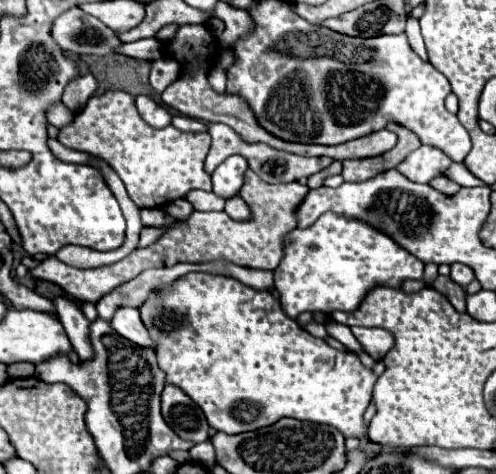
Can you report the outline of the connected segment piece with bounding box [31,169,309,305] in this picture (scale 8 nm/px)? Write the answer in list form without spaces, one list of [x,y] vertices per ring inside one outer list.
[[[251,169],[245,173],[245,183],[239,191],[239,197],[249,205],[251,219],[234,221],[225,211],[221,213],[193,213],[183,223],[167,229],[153,245],[145,249],[135,249],[119,263],[97,267],[97,269],[75,269],[71,265],[61,263],[57,257],[43,259],[31,275],[41,281],[49,281],[59,285],[69,297],[79,303],[97,303],[103,295],[121,287],[123,283],[135,279],[141,271],[151,267],[171,267],[175,263],[201,263],[224,259],[249,269],[269,269],[273,271],[283,259],[283,237],[297,227],[295,209],[303,203],[309,193],[309,187],[303,183],[279,183],[269,185],[263,183]]]

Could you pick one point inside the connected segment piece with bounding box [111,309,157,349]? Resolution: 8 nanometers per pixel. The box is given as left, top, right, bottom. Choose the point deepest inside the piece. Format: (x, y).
(127, 323)

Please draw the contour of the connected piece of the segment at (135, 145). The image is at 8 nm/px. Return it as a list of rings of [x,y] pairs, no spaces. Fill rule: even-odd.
[[[105,91],[103,95],[91,97],[87,101],[87,105],[79,113],[75,113],[73,121],[59,129],[57,141],[69,149],[83,151],[83,153],[95,155],[99,159],[105,159],[113,167],[113,171],[121,177],[121,181],[127,187],[129,197],[133,199],[133,203],[139,209],[159,207],[159,197],[161,197],[161,207],[165,207],[169,201],[181,199],[193,189],[211,191],[211,175],[203,169],[209,145],[211,145],[209,133],[183,133],[183,131],[175,129],[173,125],[167,125],[163,129],[155,129],[139,117],[137,107],[135,107],[135,99],[123,91]]]

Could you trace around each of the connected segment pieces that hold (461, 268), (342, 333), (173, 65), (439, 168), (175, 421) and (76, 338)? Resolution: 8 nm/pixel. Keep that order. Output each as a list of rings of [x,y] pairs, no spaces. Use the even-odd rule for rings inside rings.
[[[453,263],[451,265],[451,279],[455,283],[459,283],[461,287],[469,285],[473,281],[473,271],[467,267],[467,265],[461,265],[461,263]]]
[[[331,321],[331,323],[325,325],[325,329],[327,329],[327,333],[329,333],[333,339],[337,339],[337,341],[339,341],[341,345],[345,345],[347,349],[351,349],[351,351],[363,351],[363,349],[357,345],[357,339],[353,339],[353,333],[351,333],[349,327]]]
[[[161,57],[152,62],[149,73],[149,83],[157,92],[162,93],[179,75],[181,75],[181,63],[177,63],[171,57]]]
[[[421,145],[419,149],[409,153],[397,165],[397,171],[401,175],[405,175],[409,181],[429,183],[433,177],[445,175],[451,163],[453,161],[449,161],[449,157],[445,157],[445,153],[439,153],[439,149],[433,149],[429,145]]]
[[[165,385],[161,393],[161,415],[181,439],[193,443],[207,439],[209,423],[203,411],[177,385]]]
[[[57,297],[53,303],[57,307],[59,321],[65,327],[65,333],[71,341],[71,347],[79,355],[79,361],[81,363],[89,361],[93,357],[93,347],[91,347],[91,339],[89,339],[87,317],[81,313],[81,309],[77,307],[77,303],[73,299]]]

